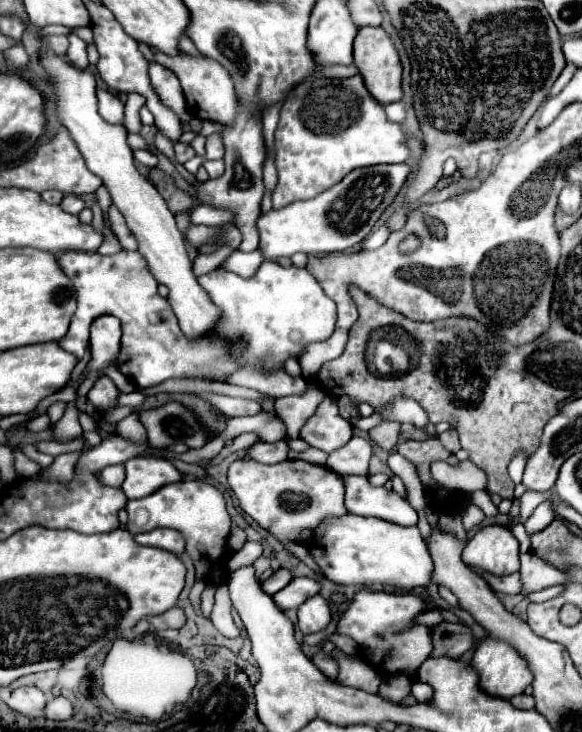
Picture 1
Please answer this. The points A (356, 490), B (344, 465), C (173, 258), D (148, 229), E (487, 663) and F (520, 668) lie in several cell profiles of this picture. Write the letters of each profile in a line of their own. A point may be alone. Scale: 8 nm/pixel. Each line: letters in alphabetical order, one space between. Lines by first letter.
A
B
C D
E F

